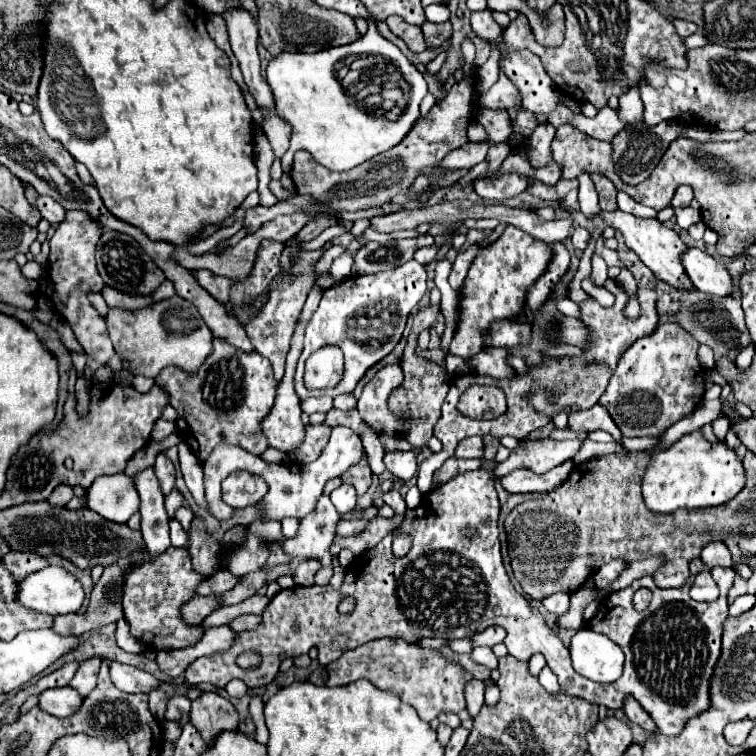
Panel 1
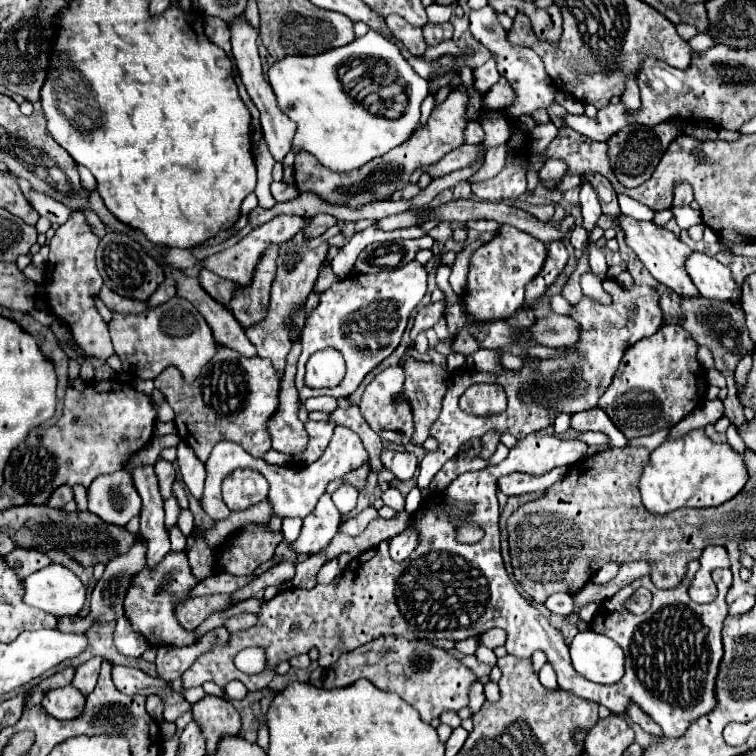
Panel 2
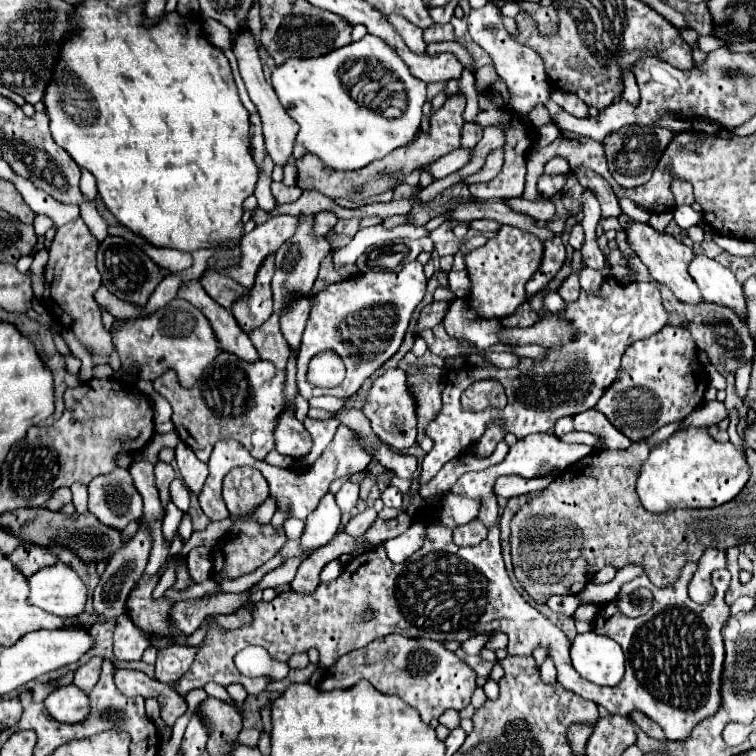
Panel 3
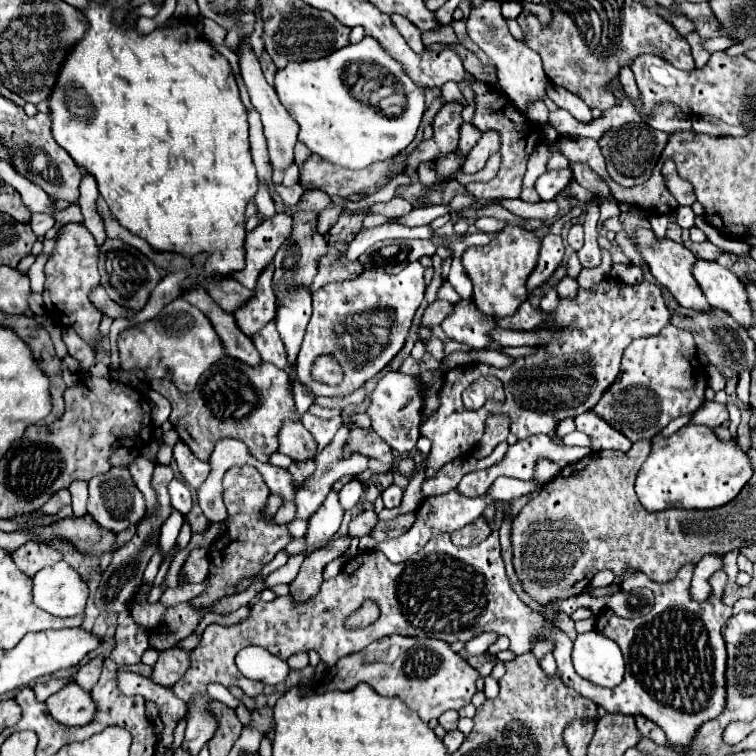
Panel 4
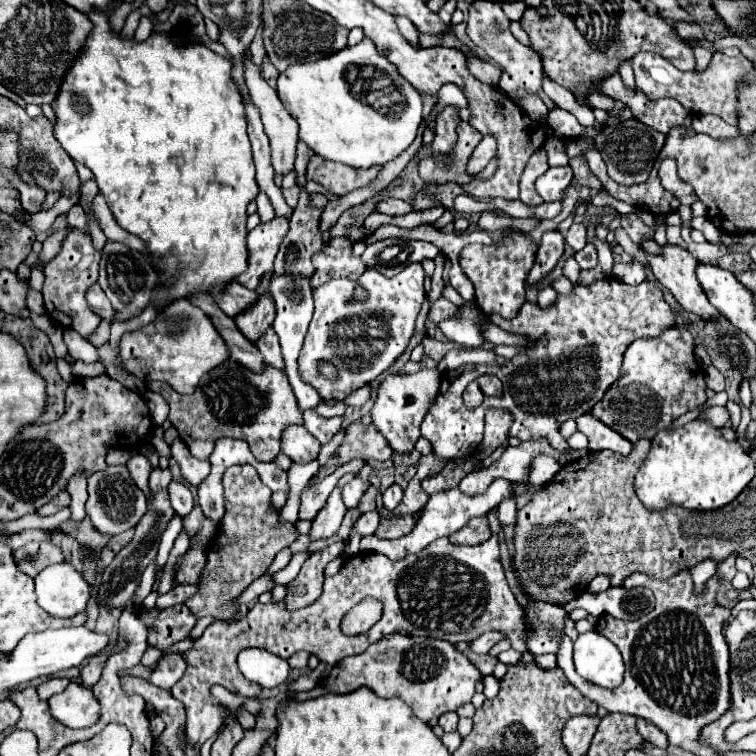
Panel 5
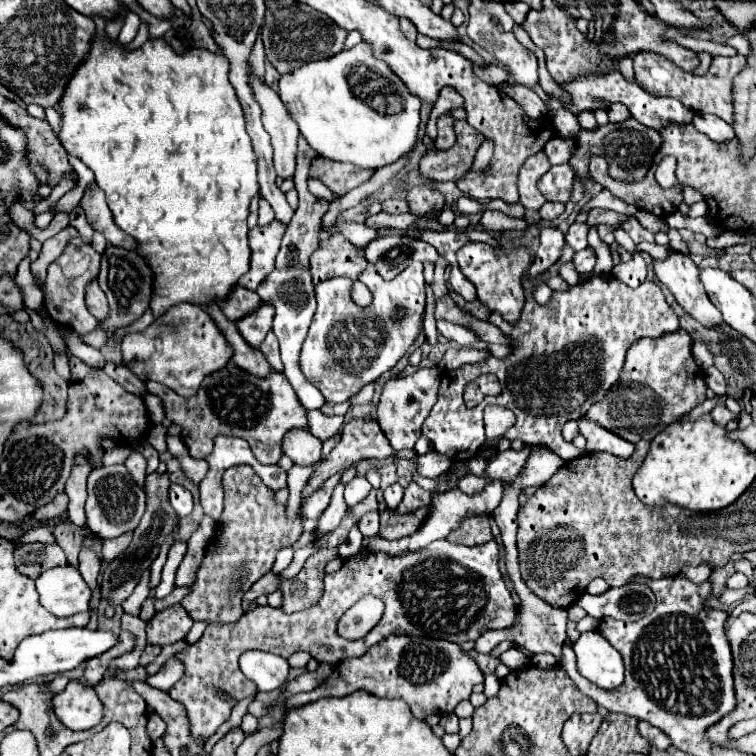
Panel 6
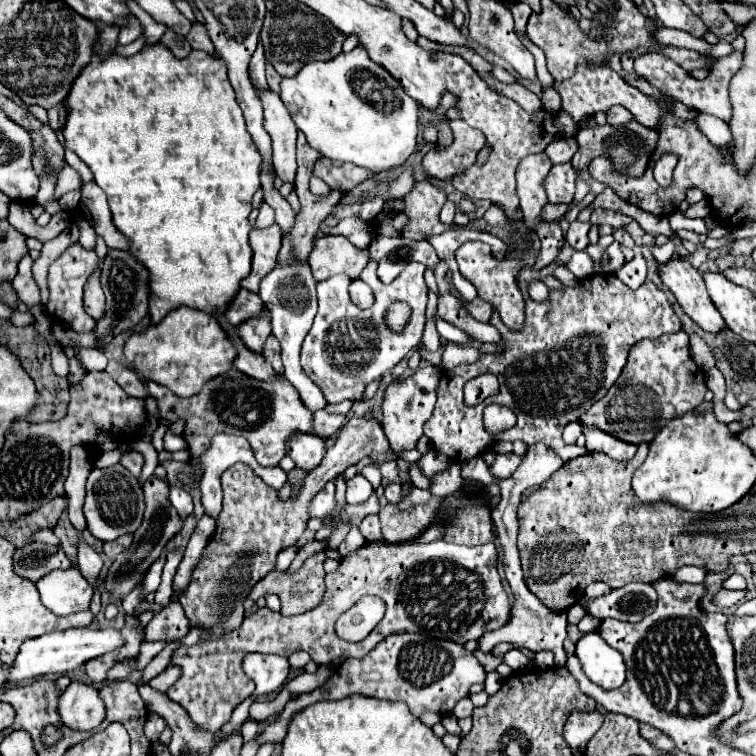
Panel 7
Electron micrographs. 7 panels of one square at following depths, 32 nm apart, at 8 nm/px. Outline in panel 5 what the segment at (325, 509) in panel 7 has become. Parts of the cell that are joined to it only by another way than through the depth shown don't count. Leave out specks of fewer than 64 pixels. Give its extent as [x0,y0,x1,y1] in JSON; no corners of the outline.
[298,460,366,520]

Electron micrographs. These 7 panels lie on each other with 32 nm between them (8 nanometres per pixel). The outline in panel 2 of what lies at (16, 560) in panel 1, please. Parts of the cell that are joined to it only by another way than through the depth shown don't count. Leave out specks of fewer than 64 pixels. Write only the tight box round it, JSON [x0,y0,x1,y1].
[5,548,50,578]

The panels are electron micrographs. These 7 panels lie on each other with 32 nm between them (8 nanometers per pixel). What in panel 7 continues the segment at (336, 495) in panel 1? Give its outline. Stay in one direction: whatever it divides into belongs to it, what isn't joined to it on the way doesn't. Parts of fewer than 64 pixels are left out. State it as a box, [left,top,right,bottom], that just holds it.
[346,474,374,504]

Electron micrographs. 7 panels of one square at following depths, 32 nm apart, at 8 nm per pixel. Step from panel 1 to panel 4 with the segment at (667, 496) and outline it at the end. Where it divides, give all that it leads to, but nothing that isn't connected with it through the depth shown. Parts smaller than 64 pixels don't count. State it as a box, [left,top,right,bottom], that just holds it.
[636,424,752,512]

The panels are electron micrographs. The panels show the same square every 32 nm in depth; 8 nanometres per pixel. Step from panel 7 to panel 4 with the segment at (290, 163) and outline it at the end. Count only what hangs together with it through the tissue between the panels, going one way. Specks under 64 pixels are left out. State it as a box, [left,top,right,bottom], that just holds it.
[238,40,298,168]

